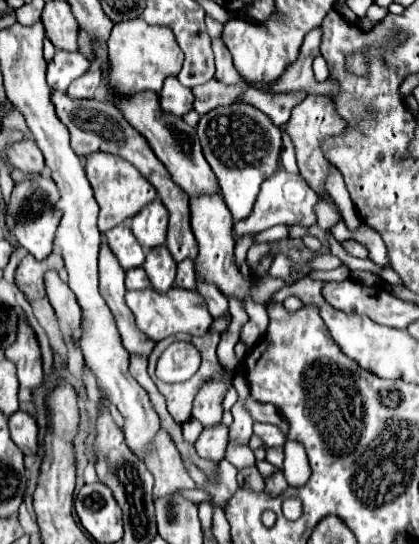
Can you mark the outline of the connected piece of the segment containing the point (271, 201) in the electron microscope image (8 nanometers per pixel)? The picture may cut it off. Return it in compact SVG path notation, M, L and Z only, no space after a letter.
M283 167L273 175L269 177L267 181L263 181L261 185L261 193L255 201L255 207L251 211L251 215L239 223L235 223L233 227L233 233L239 237L239 235L245 235L245 233L259 233L259 231L265 231L273 225L303 225L303 227L309 227L309 225L315 225L315 213L313 213L313 207L315 203L319 201L317 193L305 183L305 179L301 179L301 175L289 175Z

